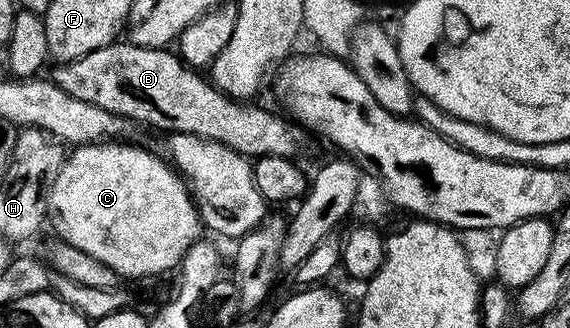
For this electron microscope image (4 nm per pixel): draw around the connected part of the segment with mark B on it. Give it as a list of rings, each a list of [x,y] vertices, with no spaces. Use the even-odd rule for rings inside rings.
[[[116,42],[101,46],[101,50],[93,50],[77,60],[60,63],[56,68],[59,69],[56,70],[55,76],[53,75],[53,83],[65,90],[65,94],[81,98],[81,102],[89,102],[93,106],[101,106],[101,110],[109,110],[113,115],[121,116],[128,122],[136,120],[139,124],[152,124],[153,127],[160,128],[163,134],[184,132],[200,136],[203,140],[215,140],[248,158],[291,158],[303,144],[304,129],[298,123],[292,122],[286,115],[278,116],[275,112],[254,108],[254,103],[233,99],[215,87],[206,75],[188,66],[174,51],[167,48],[146,48],[130,42]]]

